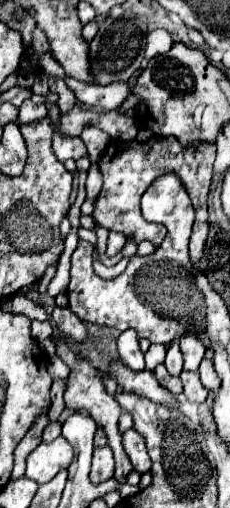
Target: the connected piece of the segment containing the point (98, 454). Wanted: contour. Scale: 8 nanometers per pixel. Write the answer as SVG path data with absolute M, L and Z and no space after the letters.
M108 447L102 449L94 449L94 457L92 457L92 485L100 485L104 481L108 481L114 475L114 457L112 451Z

